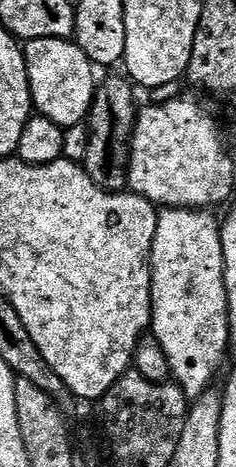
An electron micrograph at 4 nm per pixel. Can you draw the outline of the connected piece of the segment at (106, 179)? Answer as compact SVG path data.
M125 74L110 75L94 88L94 104L88 116L89 135L84 170L97 187L105 191L127 190L126 171L130 168L130 141L134 138L135 88Z

